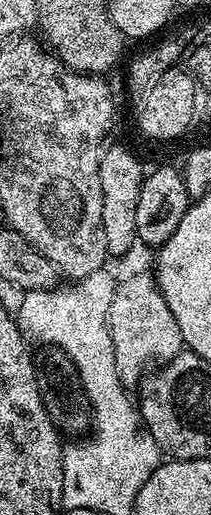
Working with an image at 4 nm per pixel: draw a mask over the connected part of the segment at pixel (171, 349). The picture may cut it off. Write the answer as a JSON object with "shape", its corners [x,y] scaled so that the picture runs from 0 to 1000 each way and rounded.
{"shape":[[[725,530],[635,532],[555,550],[526,598],[507,602],[507,633],[545,676],[550,718],[597,753],[635,748],[649,751],[701,722],[782,711],[839,687],[867,685],[853,629],[834,625],[815,598],[796,598],[777,575],[754,567]]]}

